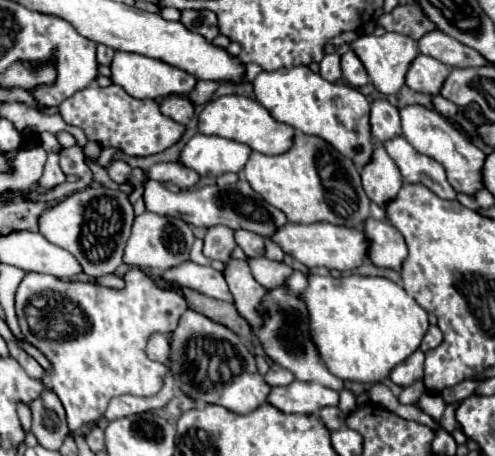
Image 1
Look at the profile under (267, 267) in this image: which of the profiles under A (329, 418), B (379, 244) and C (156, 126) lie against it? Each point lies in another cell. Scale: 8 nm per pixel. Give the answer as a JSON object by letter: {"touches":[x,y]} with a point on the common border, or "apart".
{"A":"apart","B":"apart","C":"apart"}

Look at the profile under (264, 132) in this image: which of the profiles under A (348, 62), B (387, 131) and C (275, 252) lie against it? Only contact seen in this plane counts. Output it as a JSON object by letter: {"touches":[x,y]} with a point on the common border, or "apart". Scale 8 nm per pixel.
{"A":"apart","B":"apart","C":"apart"}

